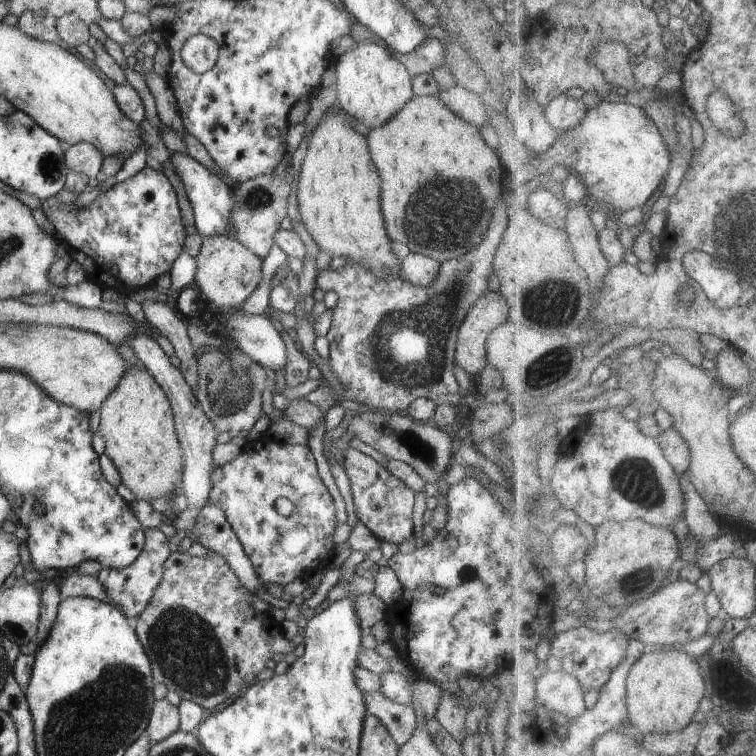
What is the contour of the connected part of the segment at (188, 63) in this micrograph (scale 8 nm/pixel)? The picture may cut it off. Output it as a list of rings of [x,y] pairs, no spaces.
[[[199,32],[186,39],[180,57],[187,68],[203,74],[211,70],[219,59],[219,45],[211,36]]]

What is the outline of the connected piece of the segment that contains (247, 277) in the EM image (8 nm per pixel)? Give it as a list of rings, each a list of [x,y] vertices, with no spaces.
[[[228,235],[204,237],[195,261],[197,262],[194,277],[196,286],[200,288],[200,292],[208,298],[208,301],[214,302],[224,311],[240,308],[262,280],[263,260]]]

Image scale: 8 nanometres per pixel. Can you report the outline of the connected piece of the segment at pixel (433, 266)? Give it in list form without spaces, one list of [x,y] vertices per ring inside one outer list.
[[[408,253],[401,261],[400,279],[419,287],[429,287],[438,278],[441,265],[433,258]]]

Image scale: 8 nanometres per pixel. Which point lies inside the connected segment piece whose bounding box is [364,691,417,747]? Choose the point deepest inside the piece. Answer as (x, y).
(400, 720)

